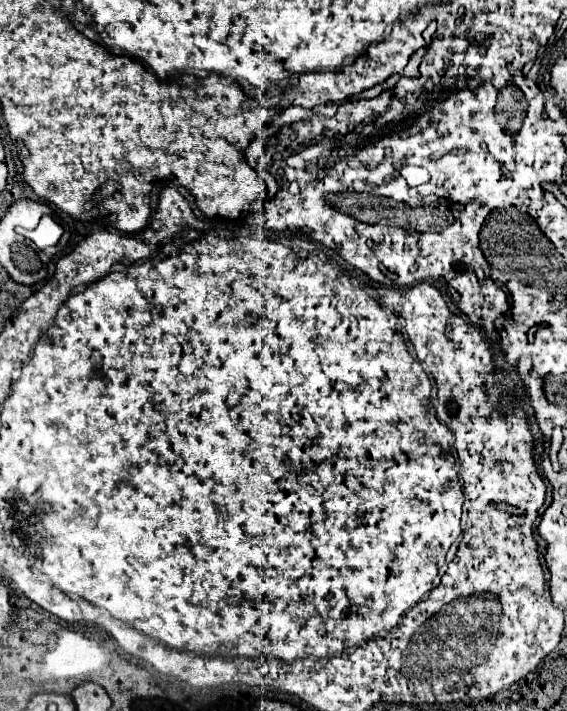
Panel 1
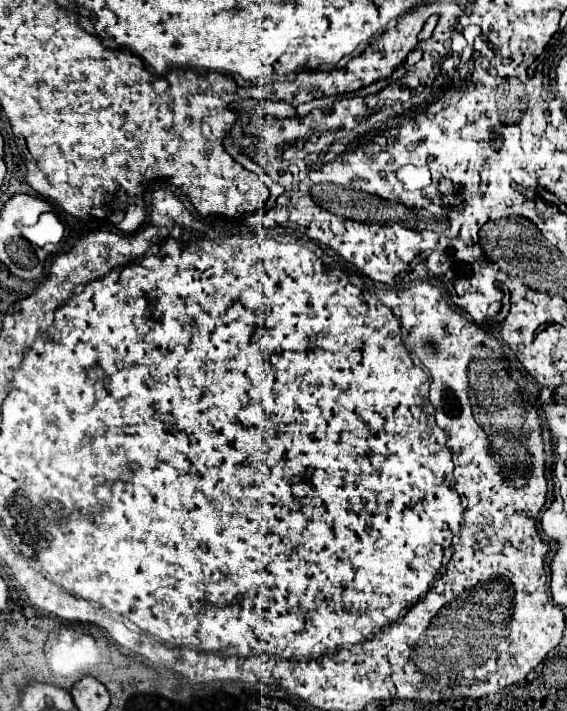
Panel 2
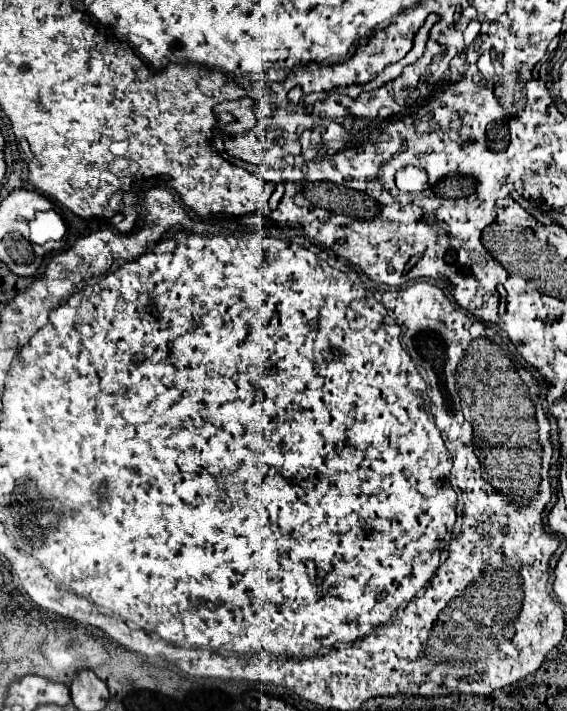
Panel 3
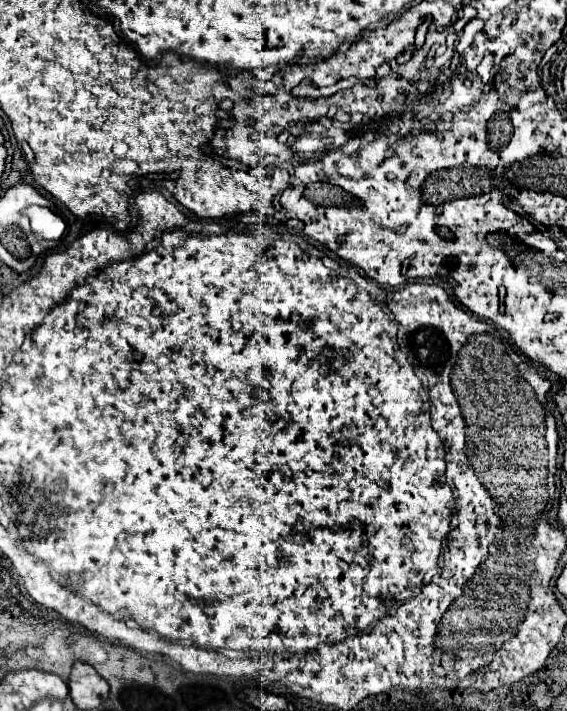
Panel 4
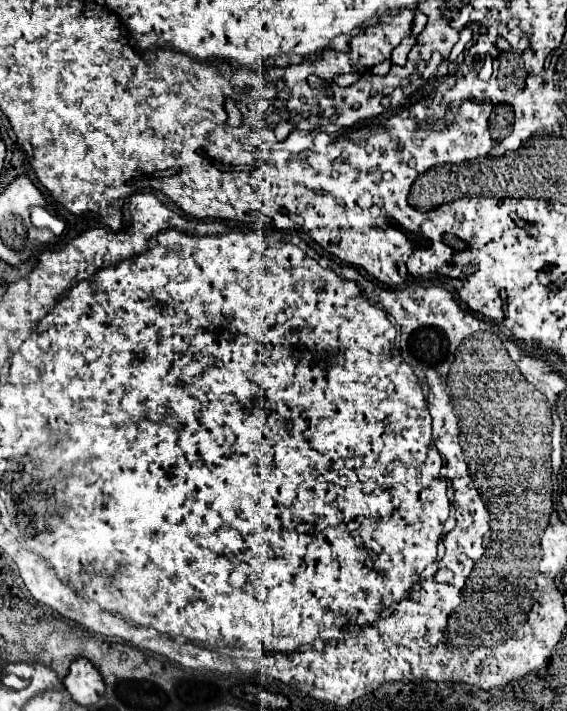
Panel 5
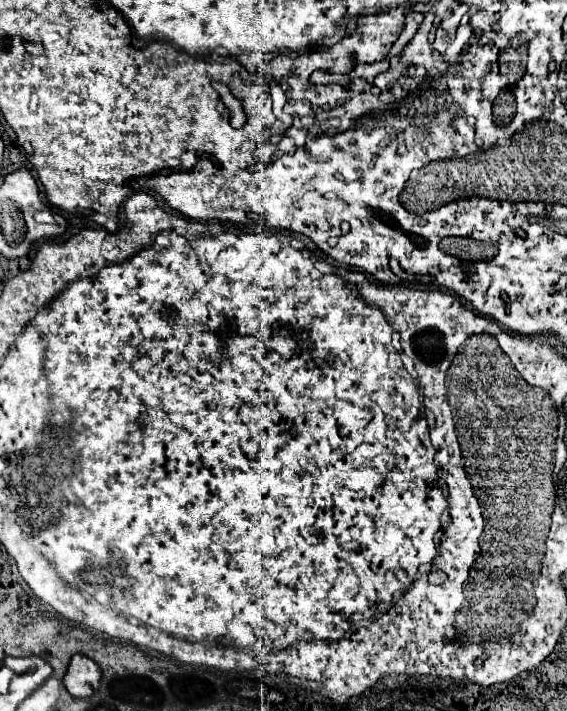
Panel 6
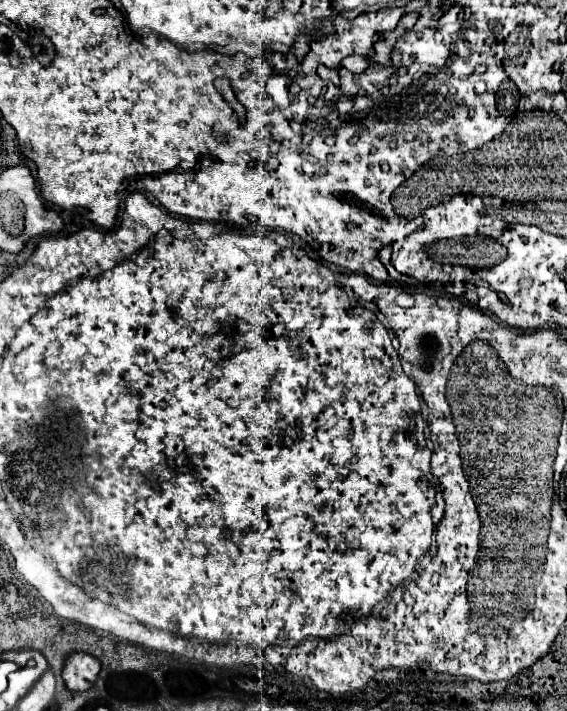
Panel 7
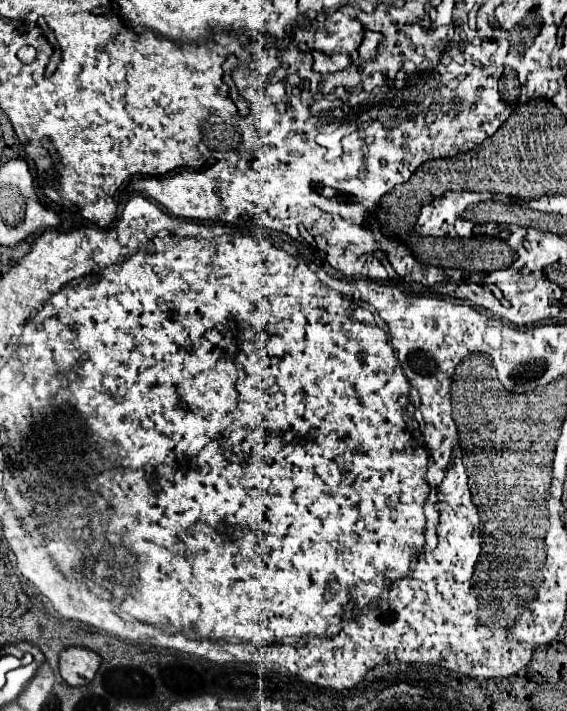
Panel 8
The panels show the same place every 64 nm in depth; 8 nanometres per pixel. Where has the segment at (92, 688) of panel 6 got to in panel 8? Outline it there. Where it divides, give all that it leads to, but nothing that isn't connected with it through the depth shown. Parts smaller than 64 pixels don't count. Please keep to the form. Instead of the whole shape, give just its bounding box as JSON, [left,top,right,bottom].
[60,648,100,686]

